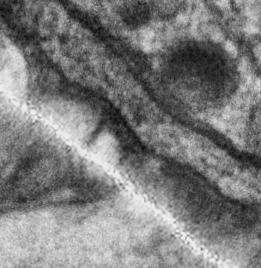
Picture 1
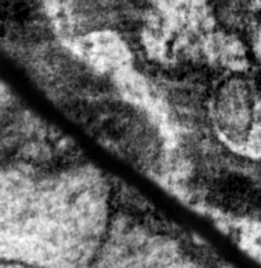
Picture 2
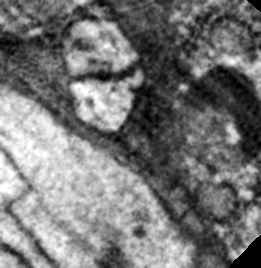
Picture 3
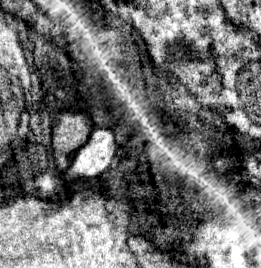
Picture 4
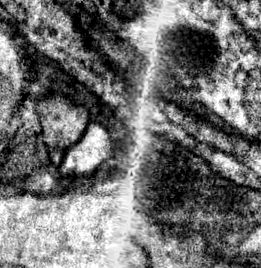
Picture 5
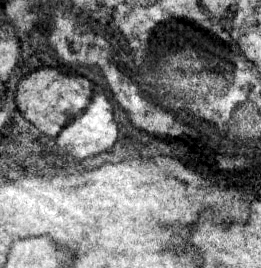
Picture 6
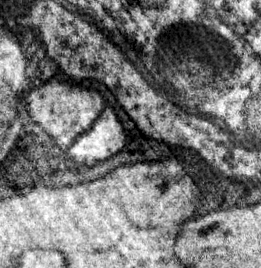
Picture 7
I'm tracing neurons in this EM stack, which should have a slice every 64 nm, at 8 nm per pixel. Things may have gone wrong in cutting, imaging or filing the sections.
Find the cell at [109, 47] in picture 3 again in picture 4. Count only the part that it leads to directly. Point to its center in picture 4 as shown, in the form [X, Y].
[71, 131]

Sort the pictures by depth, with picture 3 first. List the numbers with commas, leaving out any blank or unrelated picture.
3, 6, 7, 1, 5, 4, 2

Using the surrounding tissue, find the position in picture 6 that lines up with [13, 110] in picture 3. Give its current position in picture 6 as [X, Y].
[28, 197]

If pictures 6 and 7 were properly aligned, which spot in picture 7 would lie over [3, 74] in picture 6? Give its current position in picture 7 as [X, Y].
[9, 85]

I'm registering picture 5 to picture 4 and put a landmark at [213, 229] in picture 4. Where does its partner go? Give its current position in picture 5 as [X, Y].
[210, 215]

